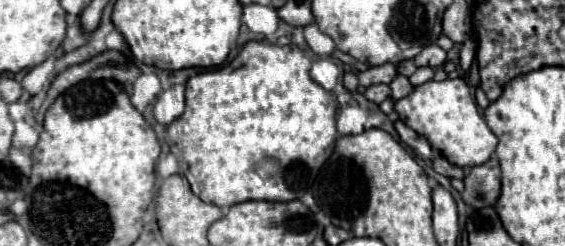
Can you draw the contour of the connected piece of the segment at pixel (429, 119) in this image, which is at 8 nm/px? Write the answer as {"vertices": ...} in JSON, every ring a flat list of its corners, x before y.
{"vertices":[[463,79,427,81,415,87,407,97,395,101,395,111,405,125,423,135,431,147,435,147,435,151,453,165,473,167,485,163,497,147,497,137,479,115,477,103,471,97,471,89]]}

